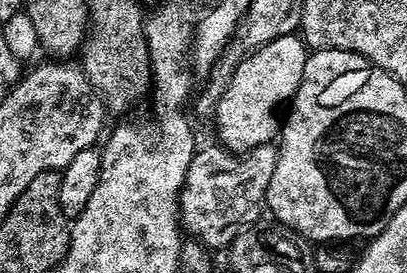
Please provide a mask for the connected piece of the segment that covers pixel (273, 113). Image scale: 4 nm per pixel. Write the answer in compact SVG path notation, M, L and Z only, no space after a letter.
M296 34L275 37L273 41L251 52L235 69L227 89L219 97L215 120L217 135L228 150L250 151L264 143L273 143L279 135L277 114L292 100L303 77L307 47Z

